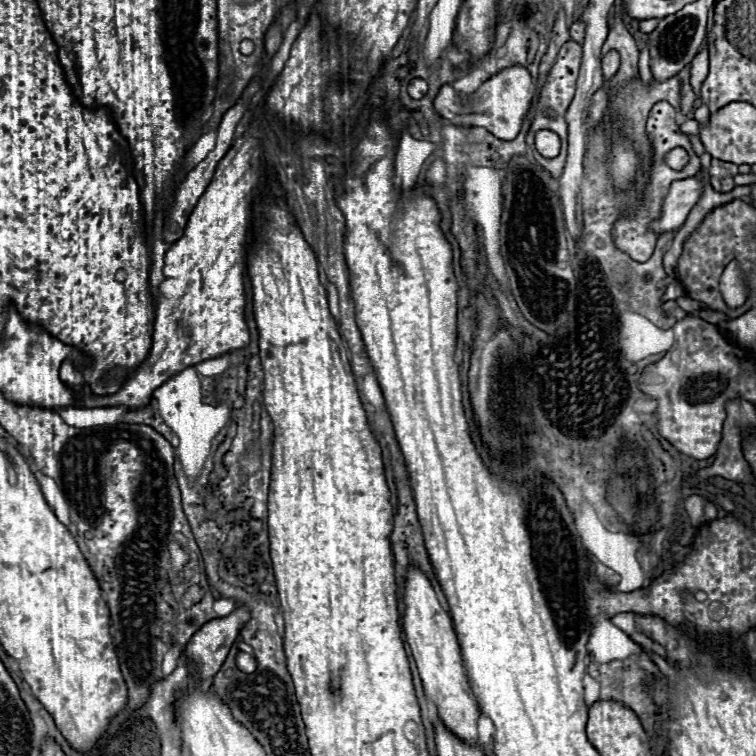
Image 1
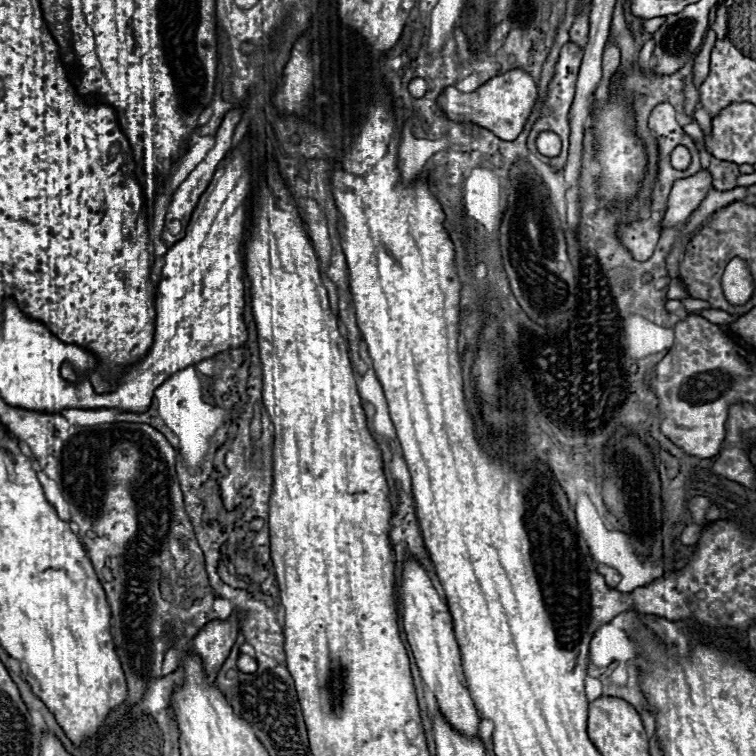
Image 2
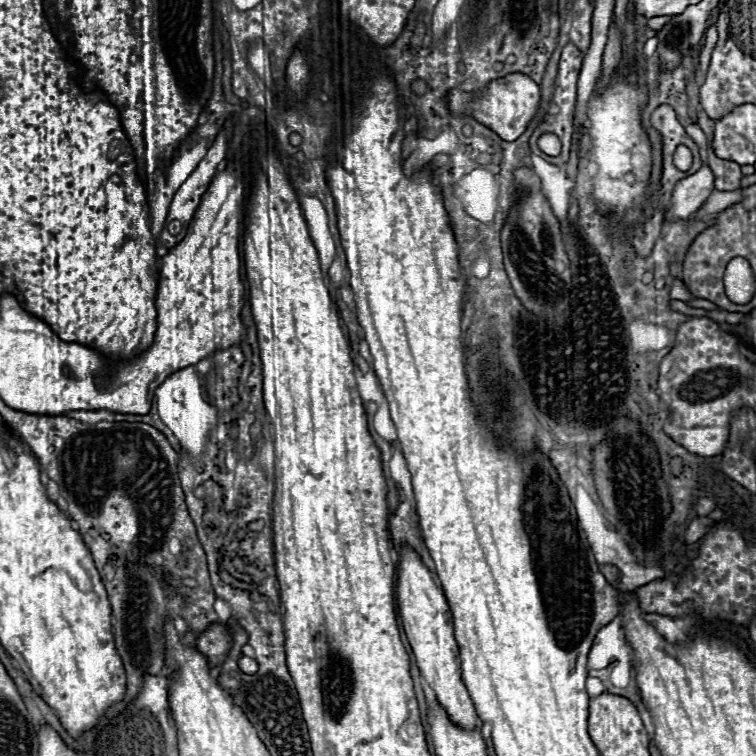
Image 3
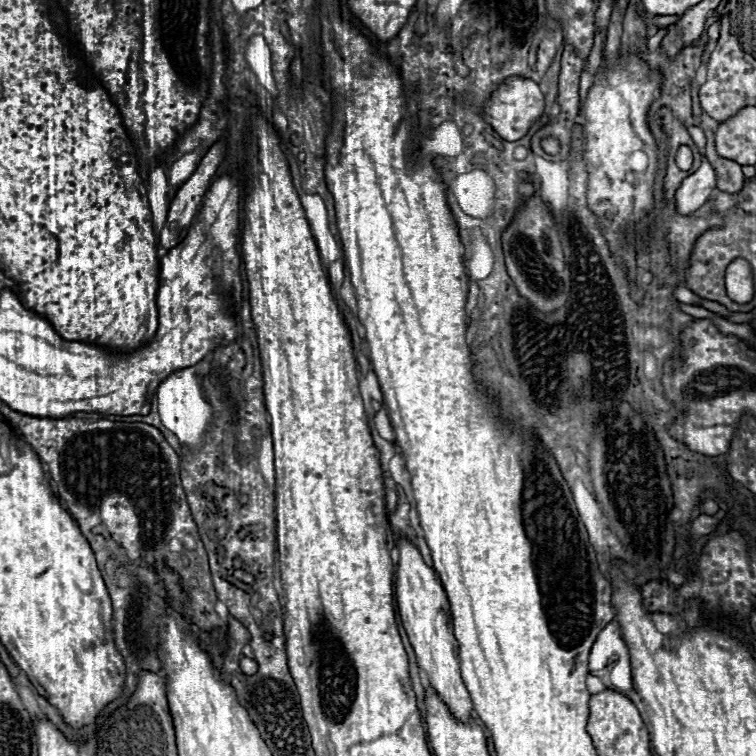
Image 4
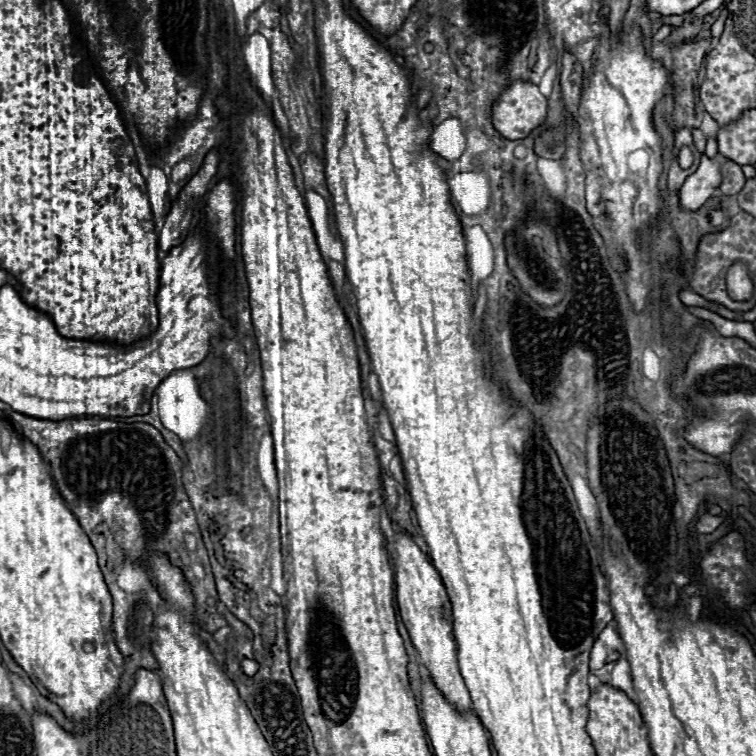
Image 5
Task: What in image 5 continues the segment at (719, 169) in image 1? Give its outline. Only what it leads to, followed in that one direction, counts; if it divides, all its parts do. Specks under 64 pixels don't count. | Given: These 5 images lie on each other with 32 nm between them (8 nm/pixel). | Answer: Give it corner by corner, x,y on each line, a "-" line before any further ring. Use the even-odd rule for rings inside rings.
736,162
724,164
724,180
720,184
720,192
726,196
732,196
732,194
738,194
744,188
744,184
746,184
746,176
742,174
740,164

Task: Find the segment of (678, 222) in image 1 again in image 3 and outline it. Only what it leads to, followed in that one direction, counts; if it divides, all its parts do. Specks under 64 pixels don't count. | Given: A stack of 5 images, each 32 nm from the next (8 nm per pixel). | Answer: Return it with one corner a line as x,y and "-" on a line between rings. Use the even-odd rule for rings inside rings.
704,164
696,174
676,184
668,218
688,218
706,202
712,190
714,190
714,174
710,166

